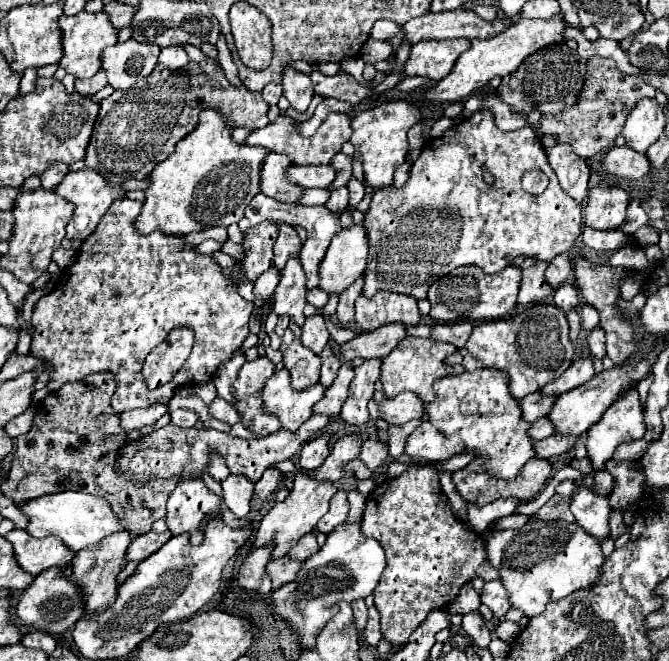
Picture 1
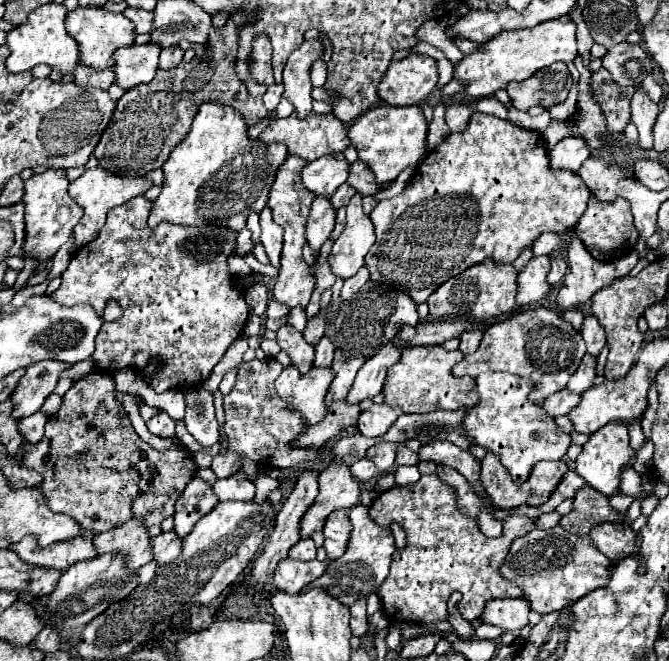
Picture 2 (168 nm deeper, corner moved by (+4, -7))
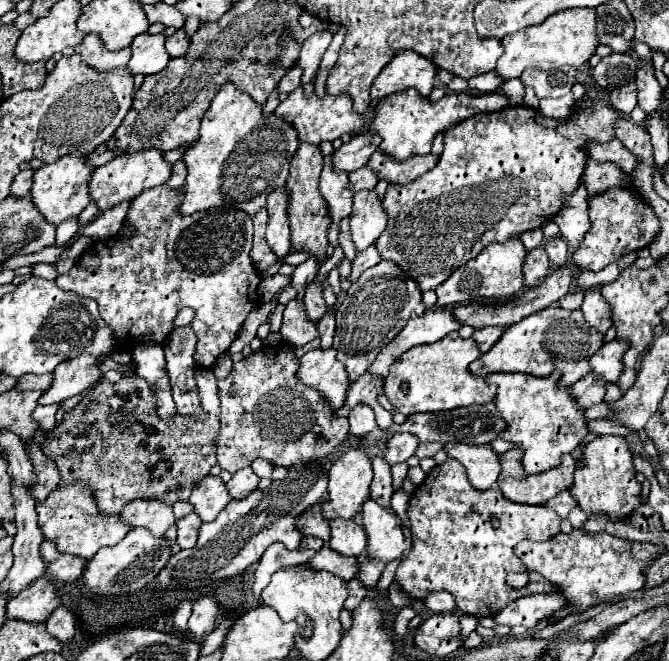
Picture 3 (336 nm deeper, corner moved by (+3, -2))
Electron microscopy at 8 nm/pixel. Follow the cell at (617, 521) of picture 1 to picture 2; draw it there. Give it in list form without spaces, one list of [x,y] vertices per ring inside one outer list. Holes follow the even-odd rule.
[[[618,494],[609,498],[610,505],[619,512],[626,511],[635,499],[626,495]]]

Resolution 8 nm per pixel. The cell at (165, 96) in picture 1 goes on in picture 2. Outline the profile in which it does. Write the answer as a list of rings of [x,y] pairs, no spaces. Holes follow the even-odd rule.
[[[236,13],[228,19],[222,31],[212,29],[208,41],[212,55],[208,59],[200,63],[196,63],[194,59],[166,71],[158,69],[156,77],[150,83],[126,91],[122,99],[118,99],[114,115],[92,153],[98,159],[98,167],[120,177],[144,177],[148,171],[160,169],[168,159],[170,151],[188,135],[190,123],[198,113],[198,107],[208,101],[234,107],[238,113],[244,115],[248,127],[260,123],[268,113],[262,105],[262,99],[248,95],[246,85],[234,75],[234,59],[238,47],[236,27],[238,23],[246,21],[246,13]]]

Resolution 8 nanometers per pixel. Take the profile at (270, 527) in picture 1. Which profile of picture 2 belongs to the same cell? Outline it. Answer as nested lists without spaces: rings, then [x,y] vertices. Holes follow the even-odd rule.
[[[338,463],[326,467],[320,477],[320,493],[314,503],[306,509],[300,519],[302,539],[312,537],[312,533],[322,531],[326,517],[336,509],[348,509],[360,499],[360,483],[350,475],[348,465]]]

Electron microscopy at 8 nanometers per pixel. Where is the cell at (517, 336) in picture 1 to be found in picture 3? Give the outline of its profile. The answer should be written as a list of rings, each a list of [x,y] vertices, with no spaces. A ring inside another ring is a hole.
[[[549,306],[539,310],[521,322],[509,326],[501,340],[481,358],[477,358],[469,370],[475,376],[487,376],[493,372],[523,372],[531,376],[549,376],[555,370],[563,374],[563,386],[573,386],[575,380],[581,380],[591,372],[589,358],[603,346],[603,336],[597,330],[591,330],[583,322],[581,310],[563,310],[561,306]]]

